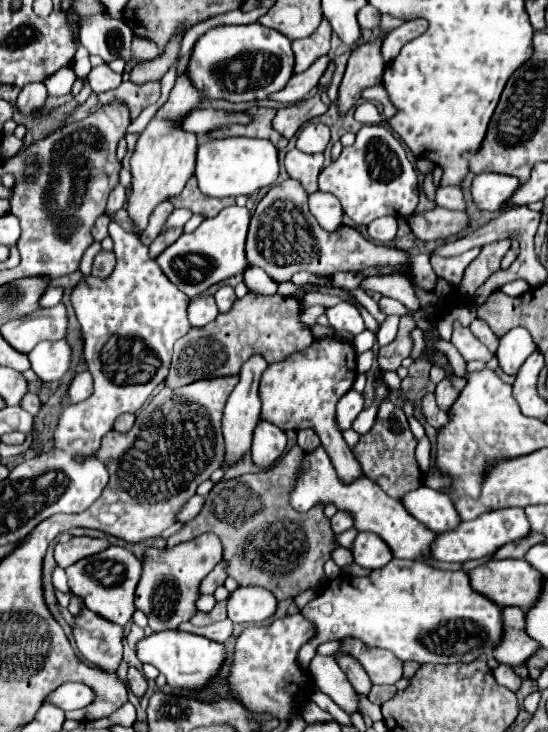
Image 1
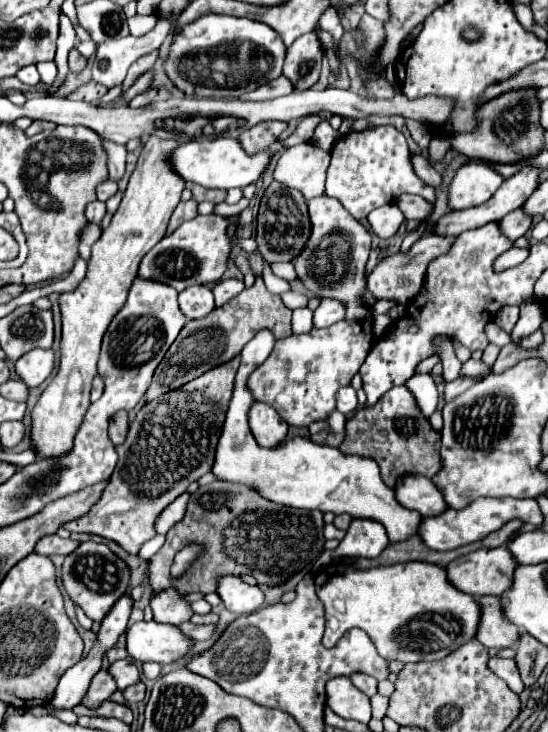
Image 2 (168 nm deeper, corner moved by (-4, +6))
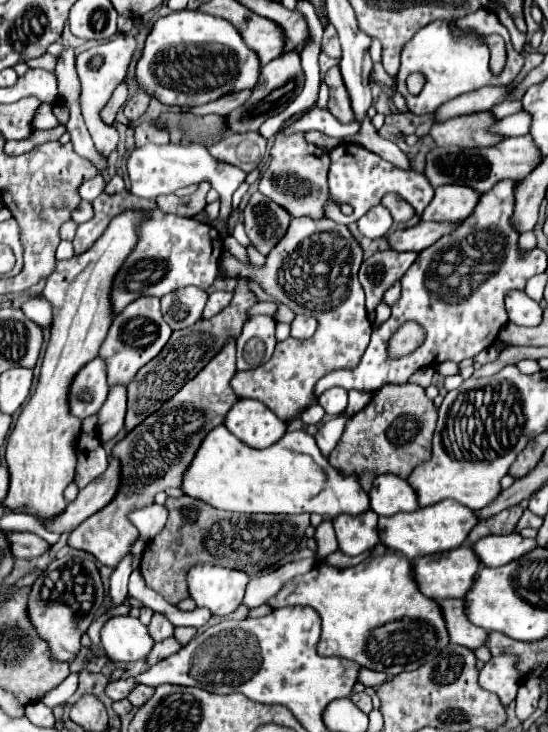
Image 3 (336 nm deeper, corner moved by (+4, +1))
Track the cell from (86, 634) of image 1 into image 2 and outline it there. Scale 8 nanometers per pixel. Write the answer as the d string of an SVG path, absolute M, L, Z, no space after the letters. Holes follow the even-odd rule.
M114 662L110 666L110 674L114 674L116 682L118 682L118 688L124 690L132 684L138 684L140 682L140 676L138 676L138 668L132 666L132 664L124 664L124 662Z

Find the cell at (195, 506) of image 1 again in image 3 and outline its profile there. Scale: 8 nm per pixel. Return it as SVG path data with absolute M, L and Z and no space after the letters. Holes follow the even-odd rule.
M152 505L144 507L140 511L130 513L130 521L136 525L136 529L142 535L144 543L150 543L166 525L168 521L168 509L164 505Z

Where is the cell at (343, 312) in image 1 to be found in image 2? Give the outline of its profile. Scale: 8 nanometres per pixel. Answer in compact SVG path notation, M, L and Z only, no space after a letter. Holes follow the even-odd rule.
M324 298L320 306L314 310L314 328L326 328L334 322L338 322L344 314L344 306L340 302L334 302L330 298Z

